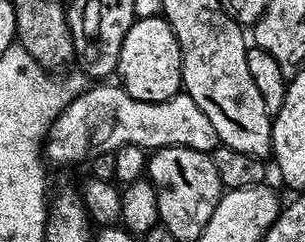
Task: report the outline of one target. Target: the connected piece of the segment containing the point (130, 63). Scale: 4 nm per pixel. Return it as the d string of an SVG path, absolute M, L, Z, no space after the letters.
M164 17L137 18L123 36L116 73L121 74L120 85L135 100L144 102L166 102L182 93L181 46Z

